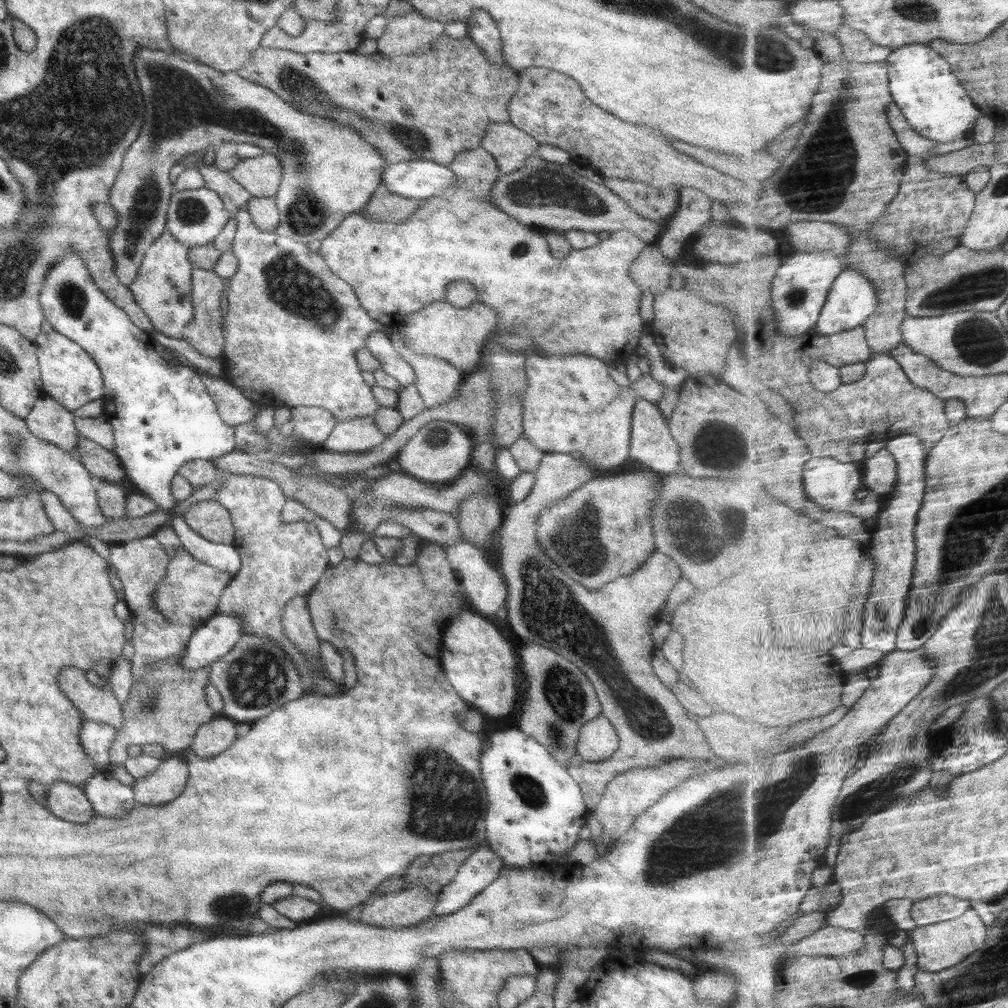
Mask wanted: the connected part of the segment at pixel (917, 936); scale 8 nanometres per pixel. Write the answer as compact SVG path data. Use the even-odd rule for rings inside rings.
M972 907L960 918L939 922L927 927L918 927L910 932L910 939L917 946L919 970L940 972L963 963L969 956L984 948L989 939L989 927L986 927L982 916Z

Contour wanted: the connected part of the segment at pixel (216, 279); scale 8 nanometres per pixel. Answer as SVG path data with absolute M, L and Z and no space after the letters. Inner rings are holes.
M193 267L191 274L193 321L183 330L183 338L188 341L200 354L212 358L223 355L225 338L222 330L222 313L220 312L220 300L226 286L222 278L213 270Z

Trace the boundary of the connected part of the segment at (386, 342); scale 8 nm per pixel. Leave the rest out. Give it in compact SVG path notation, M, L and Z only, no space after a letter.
M382 331L371 332L365 340L365 348L376 357L381 370L396 379L401 386L415 383L414 368L396 352L391 340Z

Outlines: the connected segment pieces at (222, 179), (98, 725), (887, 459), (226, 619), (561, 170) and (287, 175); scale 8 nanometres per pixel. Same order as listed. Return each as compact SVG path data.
M197 164L204 179L204 187L212 189L219 194L224 208L231 214L244 209L247 202L253 197L239 182L236 182L229 173L218 170L217 166Z
M84 720L82 723L79 736L81 745L99 770L104 770L111 763L110 747L116 735L117 730L104 722Z
M883 447L863 462L865 487L881 495L890 494L899 481L897 462L887 447Z
M232 613L216 614L200 624L179 656L181 666L187 670L199 670L228 655L243 635L241 622L242 617Z
M536 154L526 159L520 171L501 175L492 188L491 201L520 224L537 229L554 227L595 233L628 230L644 244L657 242L670 220L670 216L657 220L644 218L608 187L576 174L570 164L553 164Z
M140 48L134 56L134 70L136 70L136 76L138 76L138 82L142 80L142 96L144 96L144 104L146 104L146 114L144 114L144 122L141 126L141 132L138 138L134 140L134 143L128 147L123 159L123 168L120 170L115 183L110 191L110 204L115 208L117 212L117 225L116 228L109 230L110 234L110 247L109 251L112 253L114 259L114 270L118 280L127 286L132 284L132 281L137 275L140 265L143 263L145 252L150 248L150 245L156 241L156 238L160 237L165 232L165 222L167 219L168 207L172 193L175 189L172 187L171 180L168 179L170 175L170 169L180 162L180 160L190 157L194 152L203 150L205 146L214 145L219 146L226 142L238 143L244 142L253 144L264 149L265 152L275 154L276 158L280 160L280 168L282 168L281 183L279 184L278 192L275 194L275 203L279 210L279 225L274 232L279 236L286 236L287 238L296 240L297 242L310 244L316 240L320 241L329 236L332 231L336 231L338 225L353 212L359 212L368 204L373 192L381 184L381 173L387 164L377 148L374 148L358 131L350 129L350 127L344 127L340 125L338 121L332 121L332 119L326 119L326 117L312 117L310 113L302 113L294 107L290 107L290 104L282 101L278 95L265 86L260 86L255 82L250 82L245 78L242 78L237 72L228 71L220 72L214 68L210 68L206 64L199 63L196 60L191 60L183 57L181 54L174 53L168 54L166 51L156 52L156 50L148 50L148 48Z

